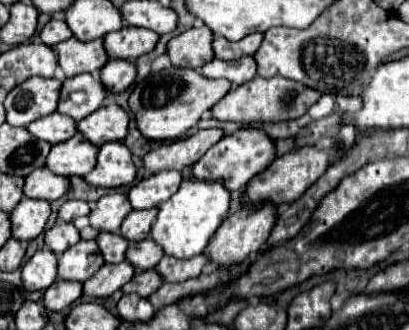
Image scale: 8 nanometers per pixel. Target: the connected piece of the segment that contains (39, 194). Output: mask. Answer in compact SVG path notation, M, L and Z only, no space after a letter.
M35 169L35 173L25 177L25 197L29 199L47 199L47 201L55 201L61 199L63 195L67 195L71 189L71 181L69 177L59 177L55 173L51 173L49 169Z

